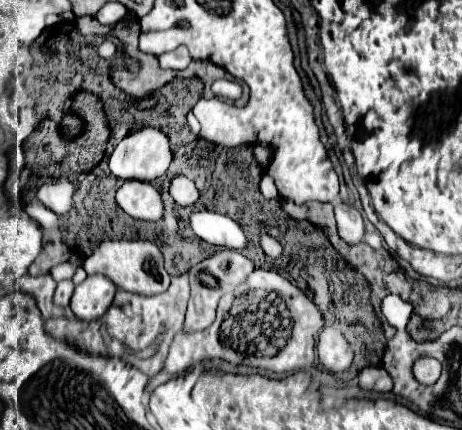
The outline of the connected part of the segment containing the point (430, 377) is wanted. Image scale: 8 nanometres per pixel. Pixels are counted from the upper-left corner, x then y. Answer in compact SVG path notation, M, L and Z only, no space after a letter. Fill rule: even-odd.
M419 357L413 365L413 377L423 385L435 385L441 375L441 363L437 359Z

